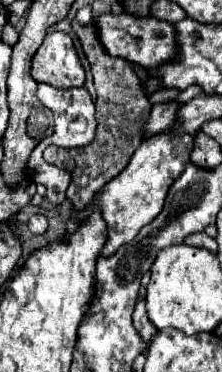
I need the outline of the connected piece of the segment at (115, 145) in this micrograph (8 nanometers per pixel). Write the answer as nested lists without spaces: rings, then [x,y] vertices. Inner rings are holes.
[[[73,21],[73,31],[83,45],[85,57],[91,65],[95,89],[97,89],[97,101],[95,101],[97,123],[99,123],[97,135],[89,145],[77,147],[77,149],[47,147],[43,153],[43,159],[71,173],[71,185],[67,189],[67,197],[73,203],[73,207],[81,211],[89,205],[89,201],[95,197],[97,191],[101,191],[105,183],[109,183],[115,175],[119,175],[127,167],[133,151],[141,145],[141,127],[149,119],[151,103],[141,91],[139,79],[133,73],[131,65],[125,63],[125,59],[117,59],[105,53],[105,49],[97,39],[93,23],[83,27],[77,21]]]

